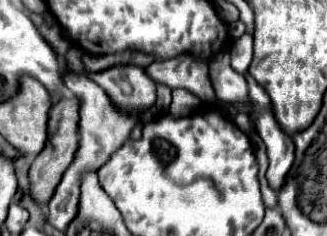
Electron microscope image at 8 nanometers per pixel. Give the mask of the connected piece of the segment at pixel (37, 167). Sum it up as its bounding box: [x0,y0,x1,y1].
[29,98,79,202]

